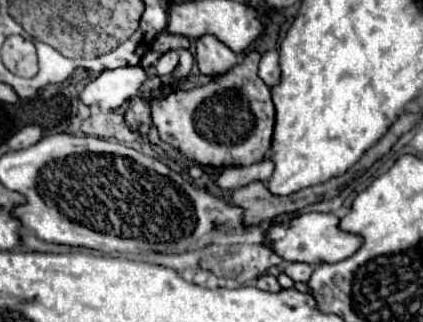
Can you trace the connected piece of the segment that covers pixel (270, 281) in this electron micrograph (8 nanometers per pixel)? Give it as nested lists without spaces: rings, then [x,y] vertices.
[[[261,275],[257,279],[257,287],[261,291],[281,291],[281,285],[277,283],[277,279],[273,275]]]

